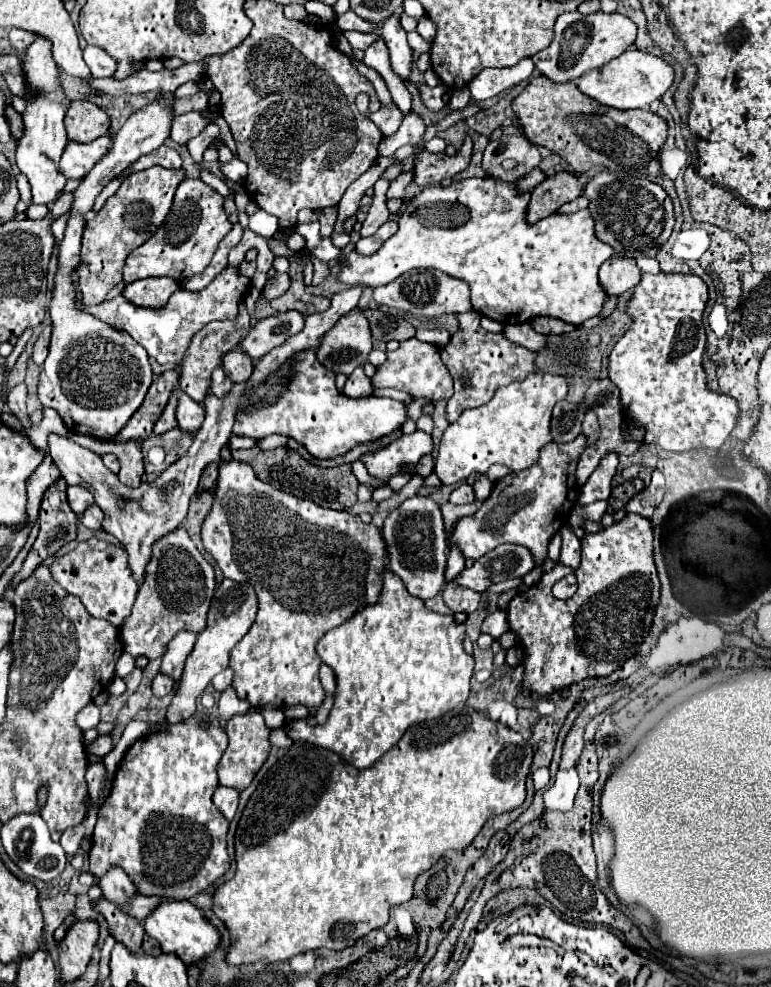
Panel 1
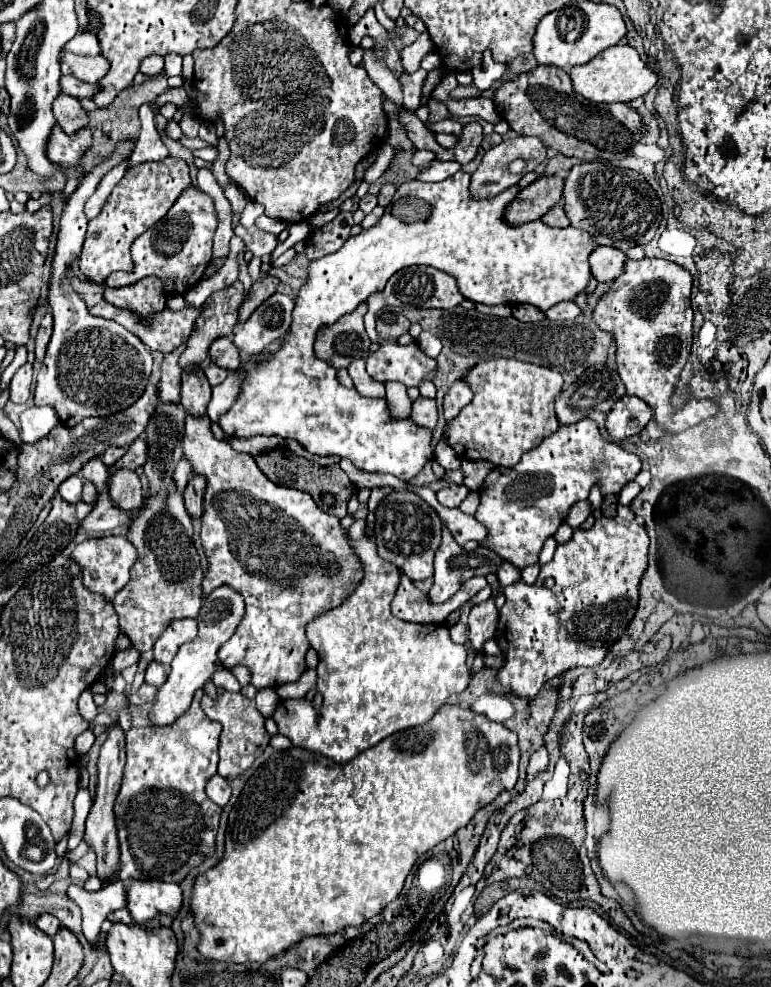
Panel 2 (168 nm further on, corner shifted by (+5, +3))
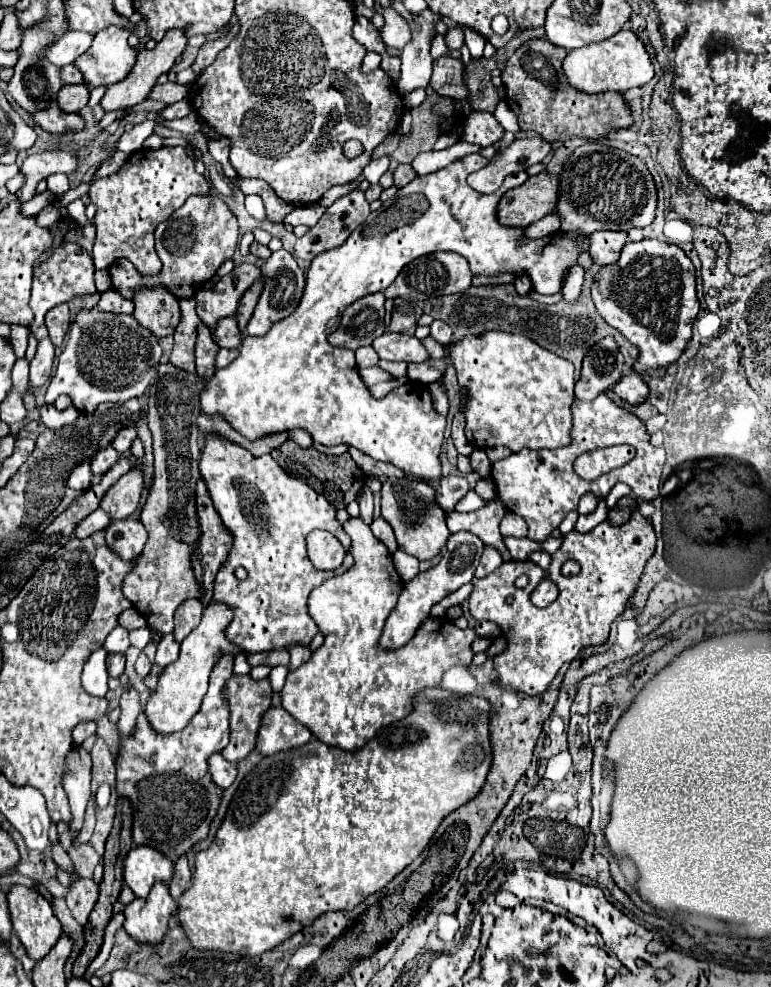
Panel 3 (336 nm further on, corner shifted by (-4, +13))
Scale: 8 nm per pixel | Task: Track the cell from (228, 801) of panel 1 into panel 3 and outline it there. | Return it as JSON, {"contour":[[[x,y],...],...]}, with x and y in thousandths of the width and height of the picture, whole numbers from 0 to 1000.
{"contour":[[[278,764],[270,770],[270,780],[275,784],[278,794],[285,796],[285,798],[296,798],[306,788],[306,774],[291,770],[285,764]]]}

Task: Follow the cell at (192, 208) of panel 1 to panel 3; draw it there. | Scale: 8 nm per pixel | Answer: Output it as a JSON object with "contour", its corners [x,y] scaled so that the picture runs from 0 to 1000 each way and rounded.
{"contour":[[[249,199],[231,211],[220,223],[210,225],[202,231],[202,255],[210,263],[210,276],[200,282],[176,278],[169,263],[150,263],[143,267],[140,278],[145,292],[153,294],[161,302],[171,304],[179,292],[202,292],[210,290],[223,296],[228,302],[249,302],[262,288],[267,288],[280,274],[301,261],[309,249],[309,223],[293,209],[288,201],[280,199]]]}

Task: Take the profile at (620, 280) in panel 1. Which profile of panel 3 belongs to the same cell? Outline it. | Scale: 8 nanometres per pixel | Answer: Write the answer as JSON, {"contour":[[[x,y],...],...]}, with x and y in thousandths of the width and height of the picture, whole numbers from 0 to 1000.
{"contour":[[[778,233],[778,235],[765,237],[763,241],[765,241],[765,261],[768,261],[768,265],[786,270],[786,267],[802,263],[804,253],[812,245],[812,235]]]}

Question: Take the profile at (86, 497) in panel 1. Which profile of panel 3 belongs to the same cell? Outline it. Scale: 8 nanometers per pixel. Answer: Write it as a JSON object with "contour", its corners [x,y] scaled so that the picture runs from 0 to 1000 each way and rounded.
{"contour":[[[106,468],[101,470],[91,484],[88,484],[88,492],[93,496],[114,496],[119,492],[119,476],[117,476],[117,468]]]}

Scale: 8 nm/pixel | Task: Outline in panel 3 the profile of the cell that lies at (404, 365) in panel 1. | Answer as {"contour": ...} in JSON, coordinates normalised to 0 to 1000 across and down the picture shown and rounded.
{"contour":[[[501,336],[482,347],[485,355],[498,365],[524,365],[524,367],[550,367],[555,357],[540,340]]]}

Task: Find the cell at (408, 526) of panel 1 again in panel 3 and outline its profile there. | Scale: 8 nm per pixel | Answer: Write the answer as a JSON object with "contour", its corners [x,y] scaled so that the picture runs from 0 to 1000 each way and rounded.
{"contour":[[[503,484],[495,490],[495,523],[511,535],[519,557],[542,567],[563,565],[584,543],[576,527],[578,521],[563,509],[563,494],[550,488],[532,484]]]}

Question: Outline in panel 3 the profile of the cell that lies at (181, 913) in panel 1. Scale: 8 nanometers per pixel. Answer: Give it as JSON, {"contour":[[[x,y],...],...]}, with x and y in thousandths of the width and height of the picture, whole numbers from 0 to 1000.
{"contour":[[[174,857],[161,871],[161,894],[179,910],[189,910],[200,894],[218,894],[226,886],[226,875],[218,867],[197,857]]]}

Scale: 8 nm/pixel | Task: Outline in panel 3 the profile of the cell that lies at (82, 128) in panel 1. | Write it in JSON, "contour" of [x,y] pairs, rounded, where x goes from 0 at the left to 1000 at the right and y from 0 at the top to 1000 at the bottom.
{"contour":[[[112,85],[80,87],[75,93],[75,107],[86,113],[101,113],[114,105],[114,89]]]}

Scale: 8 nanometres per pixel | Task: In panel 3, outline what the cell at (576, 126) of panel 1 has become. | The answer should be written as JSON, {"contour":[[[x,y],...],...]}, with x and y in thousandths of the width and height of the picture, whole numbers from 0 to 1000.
{"contour":[[[690,39],[672,47],[672,51],[661,57],[651,81],[654,81],[654,91],[656,91],[656,103],[661,111],[669,116],[672,126],[677,132],[690,132],[698,138],[703,138],[711,144],[729,144],[737,142],[739,138],[755,138],[755,140],[783,140],[791,132],[799,130],[815,130],[820,128],[820,116],[815,105],[809,103],[807,95],[802,93],[778,93],[778,95],[755,95],[744,91],[737,83],[734,77],[729,75],[729,61],[734,59],[734,51],[729,47],[721,47],[711,43],[708,39]]]}

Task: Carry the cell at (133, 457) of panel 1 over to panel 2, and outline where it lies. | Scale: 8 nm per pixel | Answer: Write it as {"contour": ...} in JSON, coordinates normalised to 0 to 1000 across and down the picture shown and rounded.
{"contour":[[[154,474],[141,486],[141,498],[149,511],[157,511],[162,517],[178,517],[185,511],[183,486],[173,476]]]}

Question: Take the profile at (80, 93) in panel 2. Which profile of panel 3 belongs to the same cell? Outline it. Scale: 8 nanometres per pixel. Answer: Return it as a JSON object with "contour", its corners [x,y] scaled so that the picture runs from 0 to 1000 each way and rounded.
{"contour":[[[88,65],[78,73],[78,81],[80,85],[106,85],[106,75],[101,75],[101,69],[96,65]]]}

